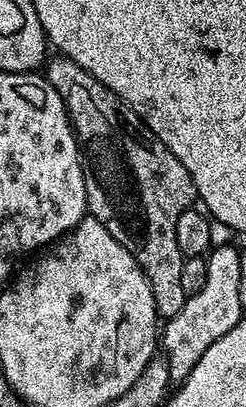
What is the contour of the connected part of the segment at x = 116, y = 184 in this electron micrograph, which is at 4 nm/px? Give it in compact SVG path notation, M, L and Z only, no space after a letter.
M60 54L50 55L43 65L43 75L45 81L65 99L65 109L69 111L69 122L77 138L77 154L83 170L88 215L103 222L111 238L115 238L115 242L123 245L135 262L139 262L151 286L151 298L155 298L158 317L168 318L179 314L186 298L182 285L185 257L179 250L179 242L175 242L175 222L183 210L194 207L197 194L191 174L187 174L187 166L183 166L183 162L179 162L179 158L175 158L175 154L171 154L171 150L159 142L155 133L114 92L73 64L71 58Z

